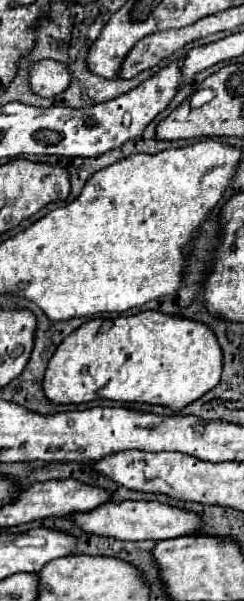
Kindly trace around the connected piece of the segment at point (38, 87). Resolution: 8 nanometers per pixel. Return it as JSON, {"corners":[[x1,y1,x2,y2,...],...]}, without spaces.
{"corners":[[41,60,29,66,29,86,39,98,53,98,65,90,71,82,71,74,65,66,53,60]]}

